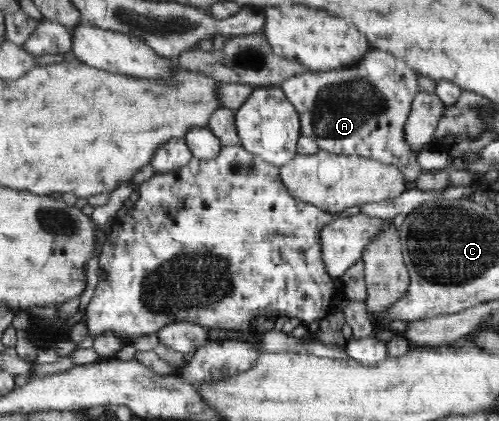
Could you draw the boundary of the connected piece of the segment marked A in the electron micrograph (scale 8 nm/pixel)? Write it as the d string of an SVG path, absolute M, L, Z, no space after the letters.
M381 49L367 50L365 56L350 68L331 71L309 70L288 77L279 86L299 114L301 136L315 140L320 150L337 155L363 156L385 165L412 165L418 160L418 153L411 150L403 135L403 125L419 92L419 73L403 60Z

